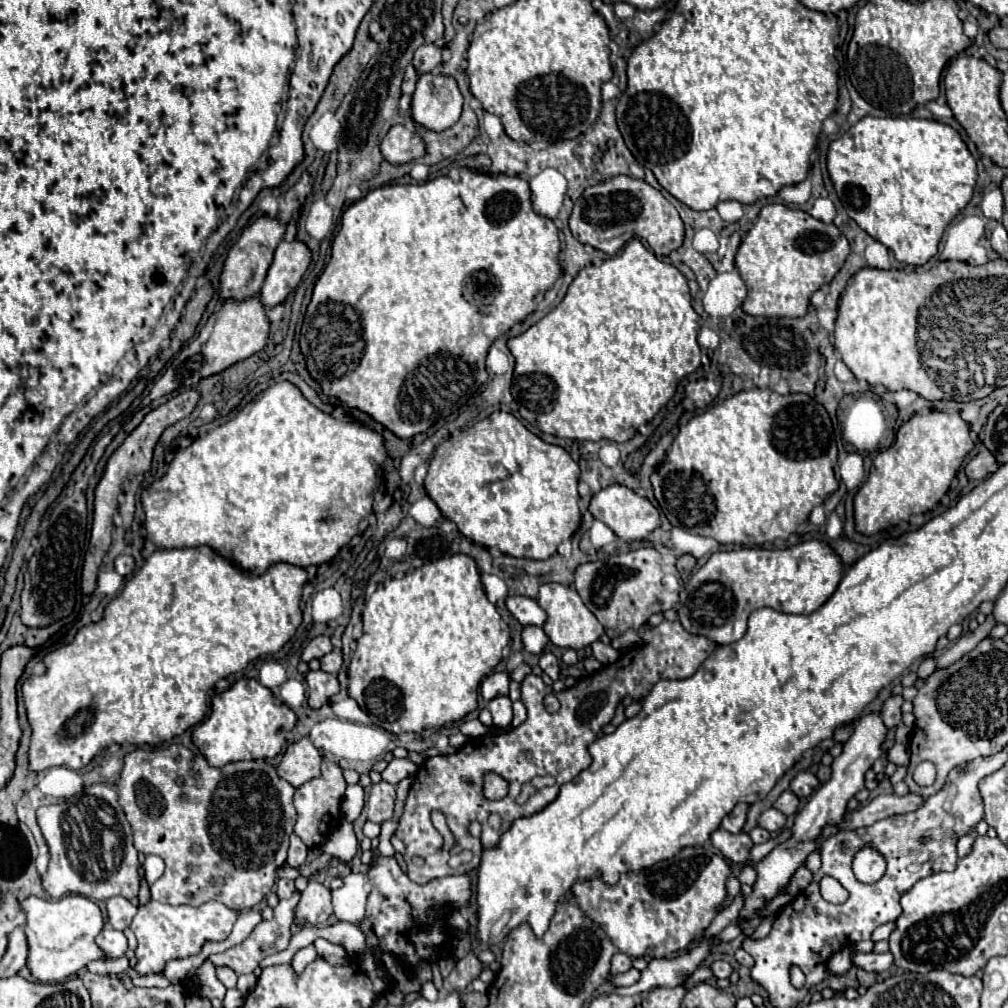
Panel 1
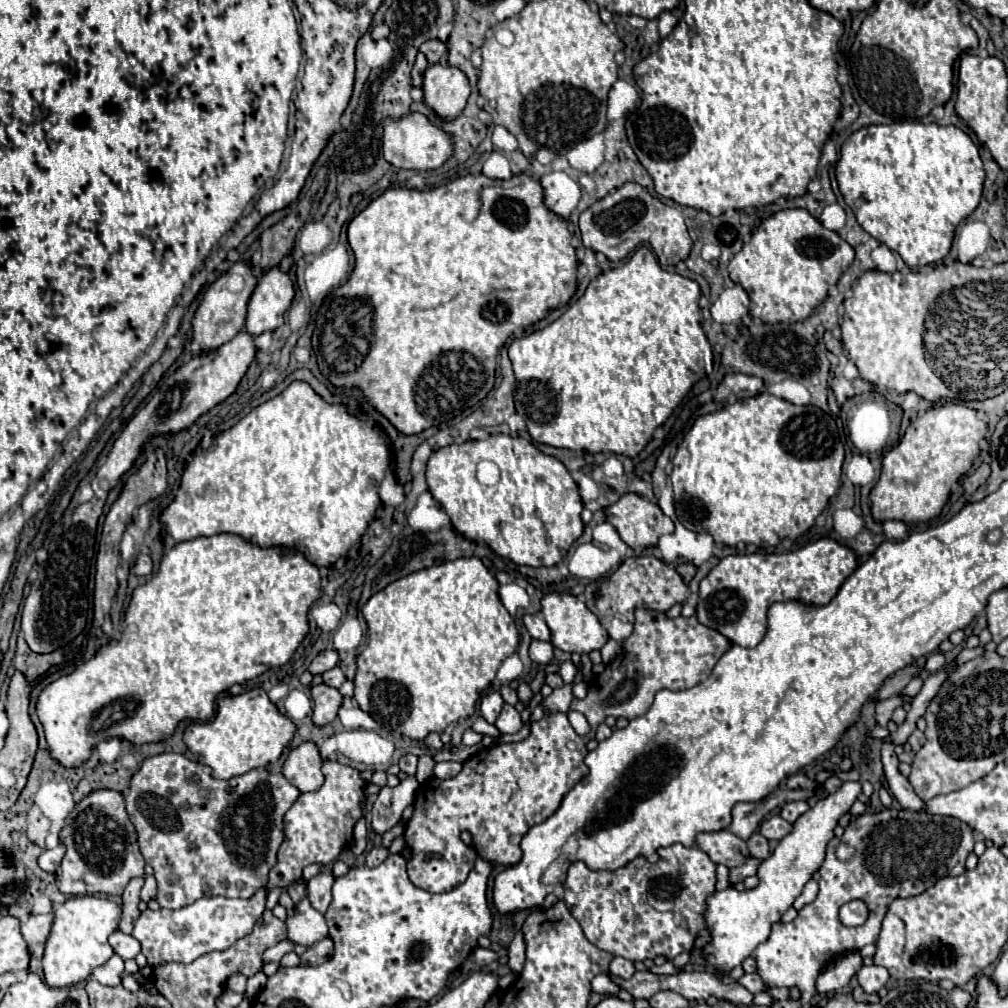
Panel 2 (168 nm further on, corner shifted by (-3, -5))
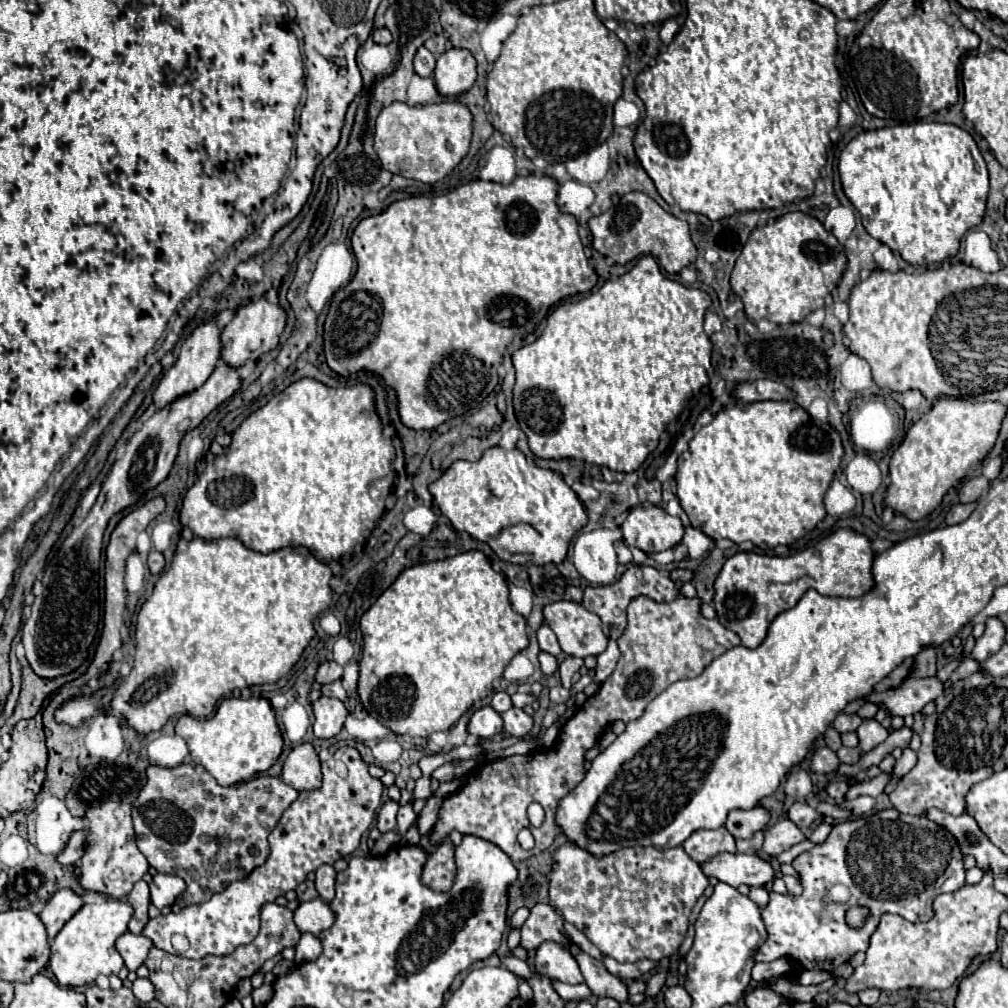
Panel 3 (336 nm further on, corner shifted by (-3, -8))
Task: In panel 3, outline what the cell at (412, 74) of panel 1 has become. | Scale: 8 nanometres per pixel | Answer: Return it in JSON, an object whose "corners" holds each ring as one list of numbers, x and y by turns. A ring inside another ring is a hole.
{"corners":[[420,47,414,57,414,71,420,77,430,77,434,71,434,65,436,65,436,57,426,47]]}

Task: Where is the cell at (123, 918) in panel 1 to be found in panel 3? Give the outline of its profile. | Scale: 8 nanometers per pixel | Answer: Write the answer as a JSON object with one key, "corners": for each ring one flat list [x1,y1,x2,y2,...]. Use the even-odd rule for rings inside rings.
{"corners":[[138,881,134,885,134,889,130,891,128,895,128,903,134,907,134,917,128,925,128,929,132,933,142,933,144,925,148,923,148,905,150,905,150,889,148,889,148,883,146,881]]}

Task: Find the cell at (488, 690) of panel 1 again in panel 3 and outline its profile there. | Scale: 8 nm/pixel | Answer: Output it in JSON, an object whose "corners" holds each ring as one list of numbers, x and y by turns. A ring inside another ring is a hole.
{"corners":[[482,707,474,711,466,731,468,735,474,735,478,739,492,739,496,733,502,731,502,717,492,707]]}

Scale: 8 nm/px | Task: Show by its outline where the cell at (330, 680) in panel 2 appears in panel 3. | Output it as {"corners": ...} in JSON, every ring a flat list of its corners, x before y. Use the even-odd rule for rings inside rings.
{"corners":[[334,681,330,685,322,687,322,695,324,697,336,697,340,701,346,701,346,689,342,687,342,681]]}

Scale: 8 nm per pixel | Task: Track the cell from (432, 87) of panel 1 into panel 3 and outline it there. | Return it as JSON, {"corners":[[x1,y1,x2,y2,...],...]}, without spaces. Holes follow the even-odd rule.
{"corners":[[446,49,436,61,432,77,442,95,458,97,476,81,476,59,468,49]]}

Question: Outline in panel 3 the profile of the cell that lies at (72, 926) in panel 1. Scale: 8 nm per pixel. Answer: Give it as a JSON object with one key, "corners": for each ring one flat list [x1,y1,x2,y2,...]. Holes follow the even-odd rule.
{"corners":[[106,899,102,903,84,905,54,937,50,969,56,975,58,983,64,987,84,987,96,981,100,973,118,975,124,967,124,959,114,947,114,941,128,931,128,921,132,919,134,909,130,903,120,899]]}

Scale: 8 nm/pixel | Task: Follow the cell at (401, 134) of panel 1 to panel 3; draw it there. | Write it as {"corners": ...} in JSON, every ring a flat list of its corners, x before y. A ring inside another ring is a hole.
{"corners":[[442,101,434,105,392,103,376,119,374,151,382,167,394,175,436,183,446,177,468,153,472,139,472,113,460,101]]}

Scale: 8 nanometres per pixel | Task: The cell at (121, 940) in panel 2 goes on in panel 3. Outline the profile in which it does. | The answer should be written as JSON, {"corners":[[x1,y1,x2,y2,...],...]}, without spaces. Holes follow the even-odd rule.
{"corners":[[126,931,122,937,118,937,118,941,116,941,116,949,118,949,118,953,124,957,124,963,126,963,126,967,130,969,130,971,136,971,142,963,144,963,144,959,146,959,146,955,148,955,148,951,150,951,150,947,152,947,154,943,148,939,148,937,144,937,144,935,134,935,134,933,130,933,130,931]]}

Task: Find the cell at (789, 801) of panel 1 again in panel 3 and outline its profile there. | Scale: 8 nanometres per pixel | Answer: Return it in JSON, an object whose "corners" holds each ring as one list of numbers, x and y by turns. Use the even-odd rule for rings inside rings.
{"corners":[[796,801,796,803,792,803,792,807,788,809,788,817,790,817,790,821,794,821,800,829,808,829,808,827,812,827,812,823,816,821,818,813,816,813,808,803]]}

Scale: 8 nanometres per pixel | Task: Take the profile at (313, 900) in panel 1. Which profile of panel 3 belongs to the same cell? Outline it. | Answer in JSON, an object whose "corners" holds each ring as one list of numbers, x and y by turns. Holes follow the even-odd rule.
{"corners":[[322,865,316,871,316,889,322,899,332,901,334,897,334,885,336,885,336,871,332,865]]}

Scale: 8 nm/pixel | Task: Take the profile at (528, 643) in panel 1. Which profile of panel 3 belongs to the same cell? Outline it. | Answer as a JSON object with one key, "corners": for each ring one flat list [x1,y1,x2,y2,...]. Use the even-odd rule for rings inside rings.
{"corners":[[540,653,540,667,544,675,552,675,558,669,558,661,550,653]]}

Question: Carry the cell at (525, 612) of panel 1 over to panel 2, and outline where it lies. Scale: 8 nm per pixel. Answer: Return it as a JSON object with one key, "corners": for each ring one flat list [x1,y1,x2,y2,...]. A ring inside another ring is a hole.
{"corners":[[524,614,524,626,528,628,528,632,530,632,532,638,544,640,544,642,550,640,548,624,544,622,544,618,540,614]]}

